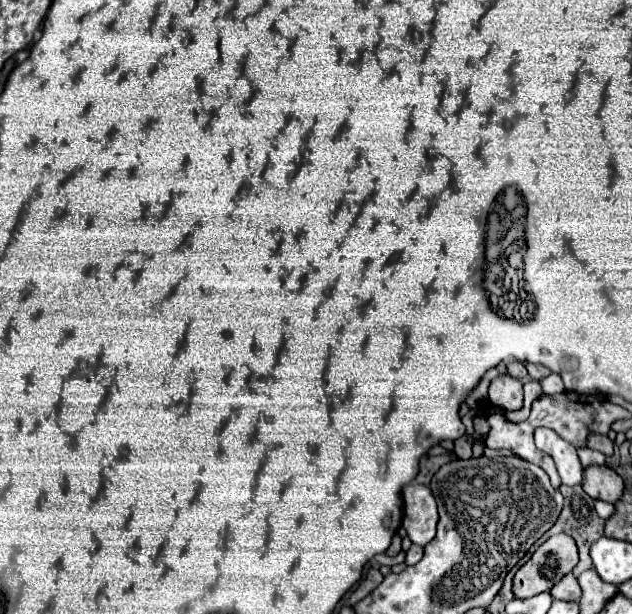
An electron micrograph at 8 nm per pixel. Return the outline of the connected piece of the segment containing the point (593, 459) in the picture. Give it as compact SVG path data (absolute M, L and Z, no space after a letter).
M579 449L579 459L585 467L605 465L605 455L599 453L599 451L593 451L593 449Z

